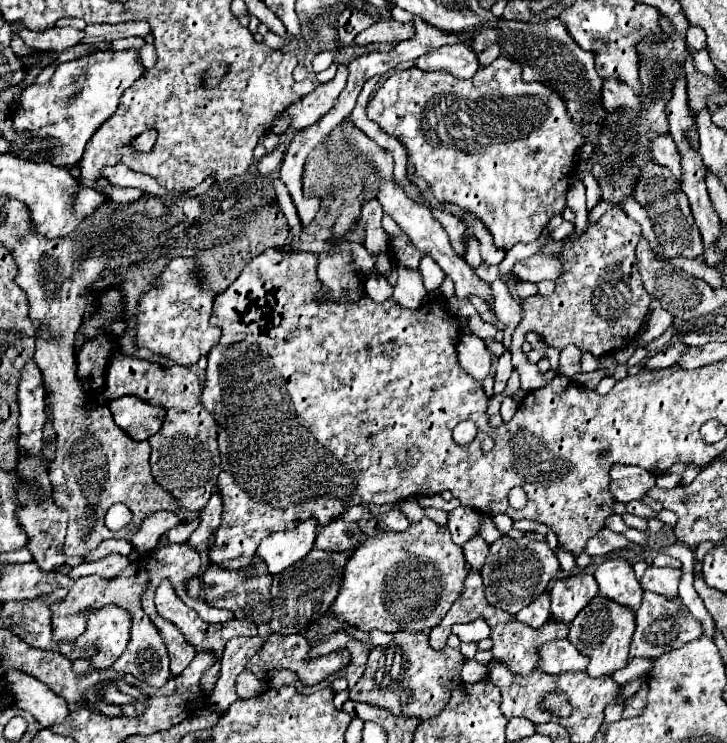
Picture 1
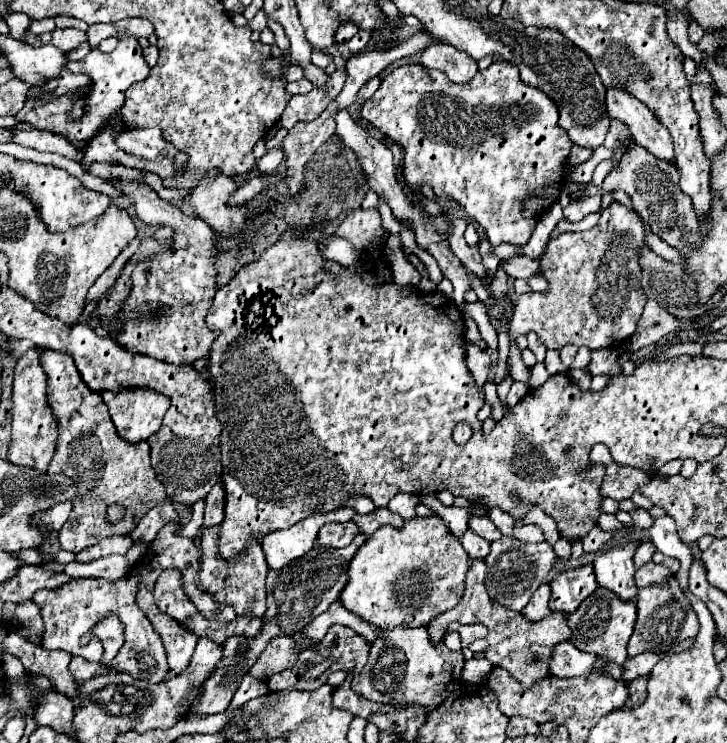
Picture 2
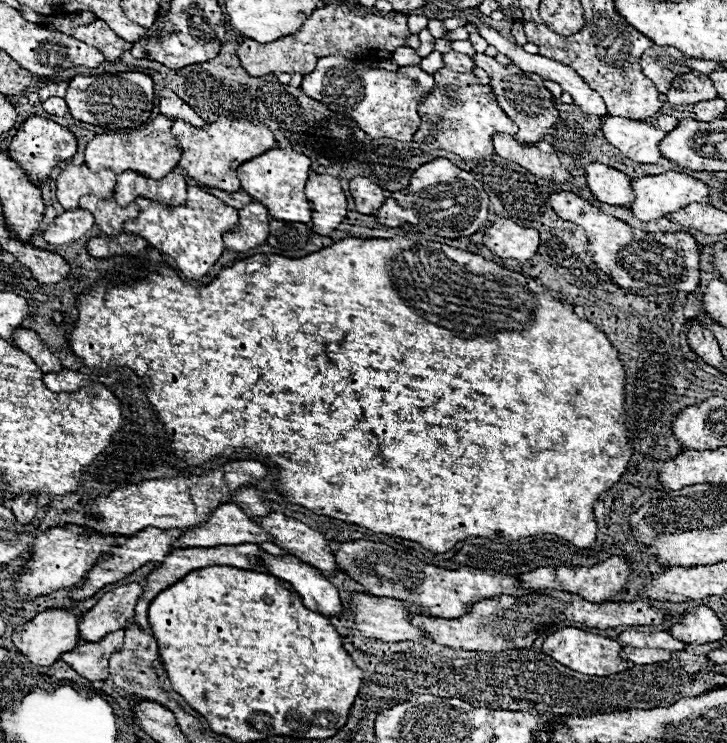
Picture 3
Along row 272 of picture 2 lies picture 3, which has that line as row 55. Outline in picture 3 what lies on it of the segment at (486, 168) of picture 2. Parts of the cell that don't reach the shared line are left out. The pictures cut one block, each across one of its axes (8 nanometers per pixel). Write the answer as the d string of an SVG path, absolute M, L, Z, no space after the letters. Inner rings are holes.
M474 54L474 60L476 60L476 66L480 66L482 70L488 72L490 86L492 86L492 92L494 92L500 108L518 126L516 140L526 142L526 144L538 142L546 134L546 130L558 120L558 112L554 110L554 100L552 100L550 92L544 88L542 78L534 72L524 72L514 64L502 66L486 54Z

